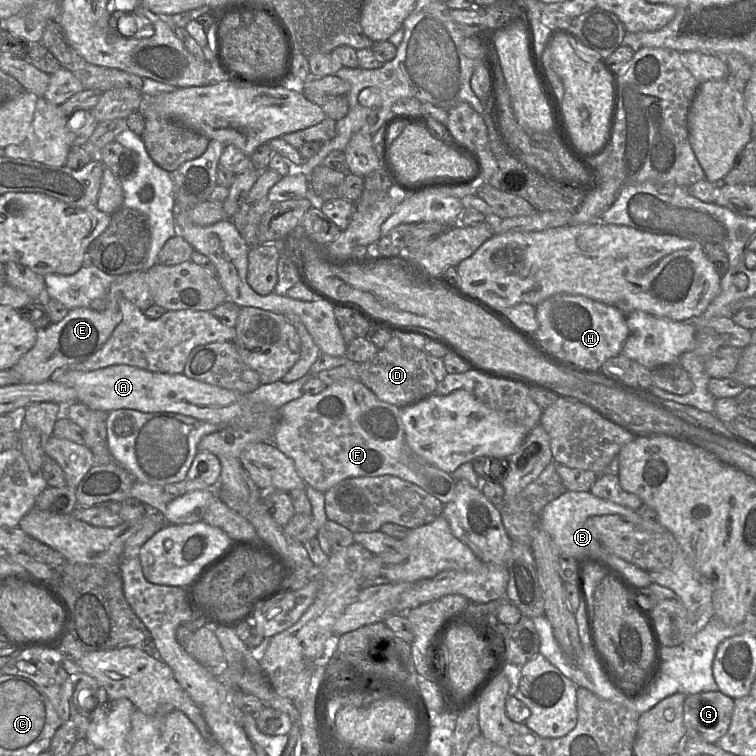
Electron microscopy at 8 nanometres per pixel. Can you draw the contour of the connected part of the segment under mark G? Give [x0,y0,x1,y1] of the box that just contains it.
[683,692,735,744]

